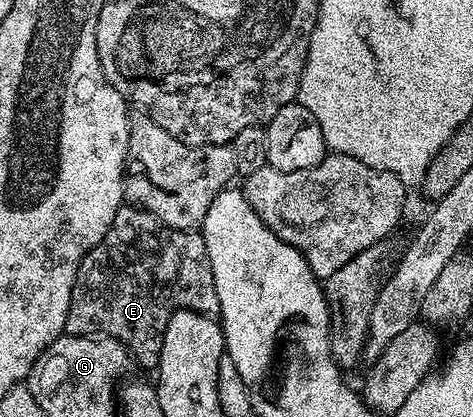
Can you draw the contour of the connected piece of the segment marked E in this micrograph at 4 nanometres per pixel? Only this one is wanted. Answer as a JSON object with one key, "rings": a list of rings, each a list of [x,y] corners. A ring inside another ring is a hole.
{"rings":[[[130,203],[120,205],[101,243],[97,243],[97,247],[93,247],[93,251],[89,251],[79,264],[69,315],[65,319],[66,332],[72,337],[102,335],[117,339],[131,352],[136,366],[154,370],[159,363],[165,327],[179,309],[192,309],[208,315],[219,312],[213,267],[209,267],[209,251],[205,251],[202,232],[174,229],[158,221],[152,213],[146,213]]]}

